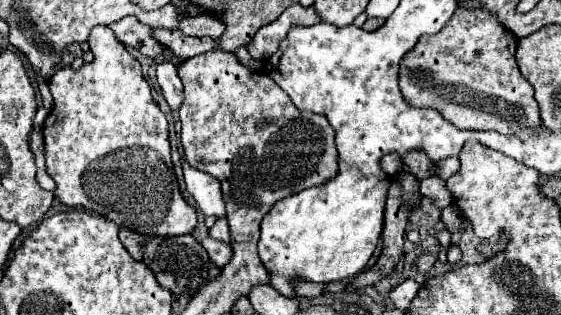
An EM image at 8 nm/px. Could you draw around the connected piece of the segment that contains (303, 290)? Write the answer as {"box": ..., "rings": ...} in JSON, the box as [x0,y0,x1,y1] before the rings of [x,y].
{"box":[293,280,324,297],"rings":[[[296,280],[293,284],[298,297],[318,297],[324,291],[324,285],[320,283],[310,283],[310,281]]]}

